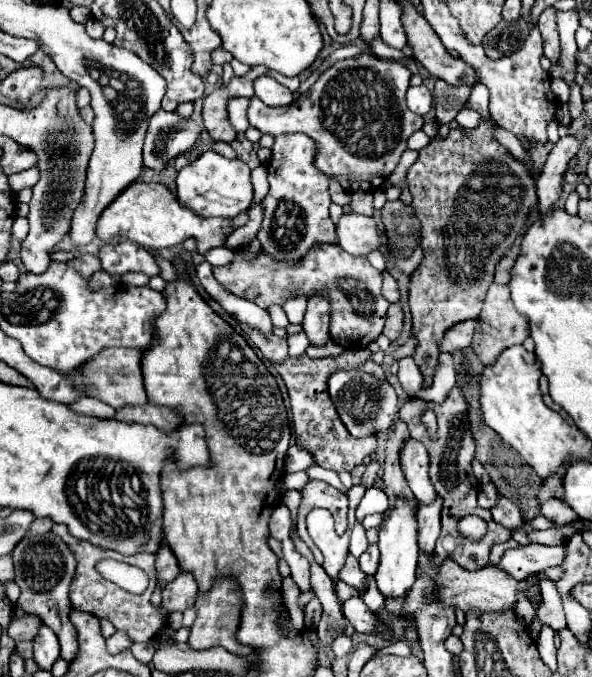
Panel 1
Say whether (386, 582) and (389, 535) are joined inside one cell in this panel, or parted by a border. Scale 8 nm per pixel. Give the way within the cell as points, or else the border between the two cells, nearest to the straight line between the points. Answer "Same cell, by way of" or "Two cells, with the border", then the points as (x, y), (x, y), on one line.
Same cell, by way of (391, 559)

